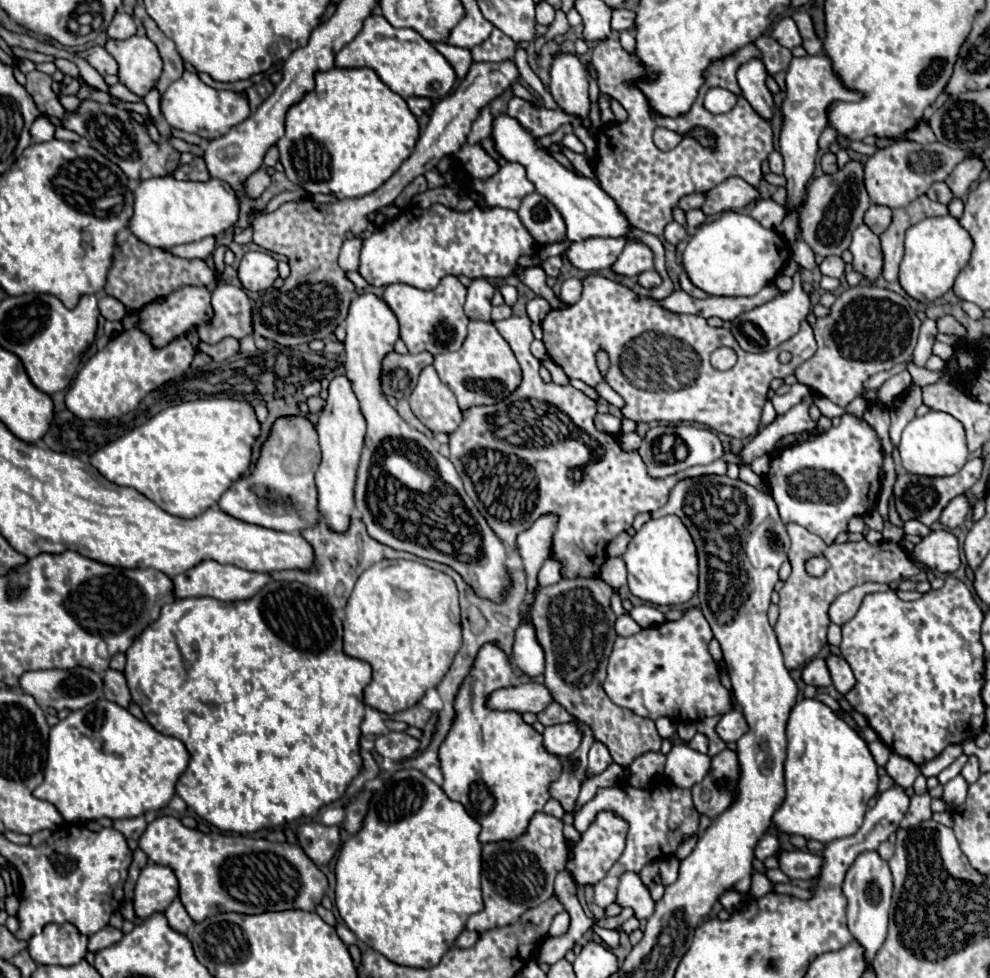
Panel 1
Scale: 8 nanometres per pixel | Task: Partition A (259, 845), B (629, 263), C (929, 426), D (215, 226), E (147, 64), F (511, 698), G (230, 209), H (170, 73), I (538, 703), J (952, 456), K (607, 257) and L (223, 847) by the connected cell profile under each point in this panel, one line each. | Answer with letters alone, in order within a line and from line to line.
A L
B
C J
D G
E
F I
H
K

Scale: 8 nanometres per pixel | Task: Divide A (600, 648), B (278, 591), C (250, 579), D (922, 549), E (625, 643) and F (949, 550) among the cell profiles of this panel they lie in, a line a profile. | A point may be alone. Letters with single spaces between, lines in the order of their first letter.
A
B
C
D F
E

